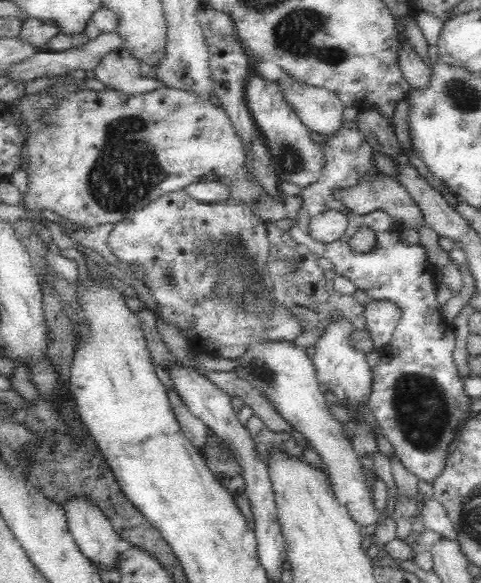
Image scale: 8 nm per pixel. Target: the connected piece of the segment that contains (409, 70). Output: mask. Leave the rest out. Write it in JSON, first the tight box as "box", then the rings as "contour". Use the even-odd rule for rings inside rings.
{"box":[398,46,432,90],"contour":[[[401,46],[398,51],[398,62],[405,80],[413,90],[425,89],[431,81],[432,69],[417,54],[412,46]]]}

